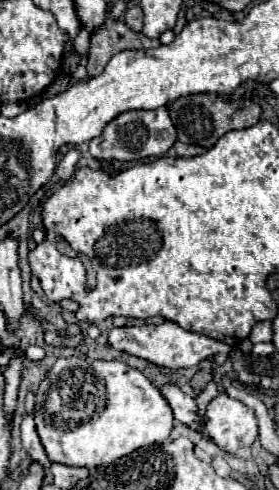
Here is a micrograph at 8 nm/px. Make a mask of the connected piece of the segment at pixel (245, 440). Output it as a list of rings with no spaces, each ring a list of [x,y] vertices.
[[[225,392],[217,394],[203,416],[203,436],[217,448],[235,456],[239,448],[251,446],[257,438],[257,418],[243,402],[229,398]]]

